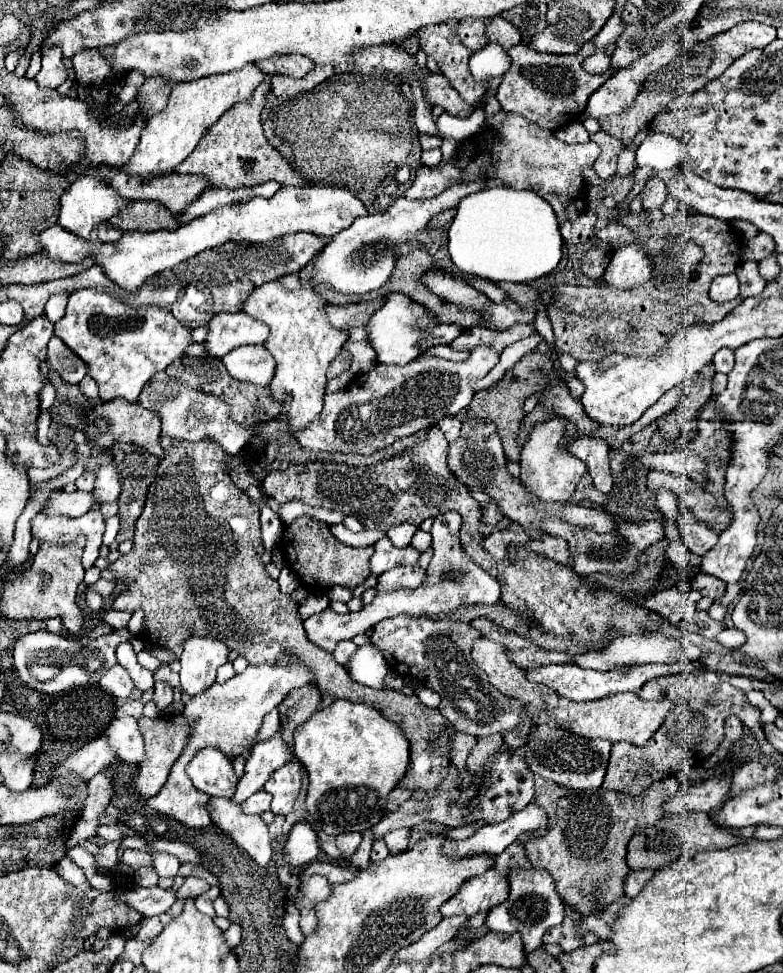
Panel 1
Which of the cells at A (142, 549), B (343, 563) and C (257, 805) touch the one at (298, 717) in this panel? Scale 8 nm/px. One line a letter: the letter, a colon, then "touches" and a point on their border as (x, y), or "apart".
A: touches (320, 692)
B: apart
C: apart

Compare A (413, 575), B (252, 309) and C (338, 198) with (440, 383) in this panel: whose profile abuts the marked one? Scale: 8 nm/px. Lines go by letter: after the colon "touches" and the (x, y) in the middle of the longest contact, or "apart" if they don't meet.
A: apart
B: touches (314, 418)
C: apart

